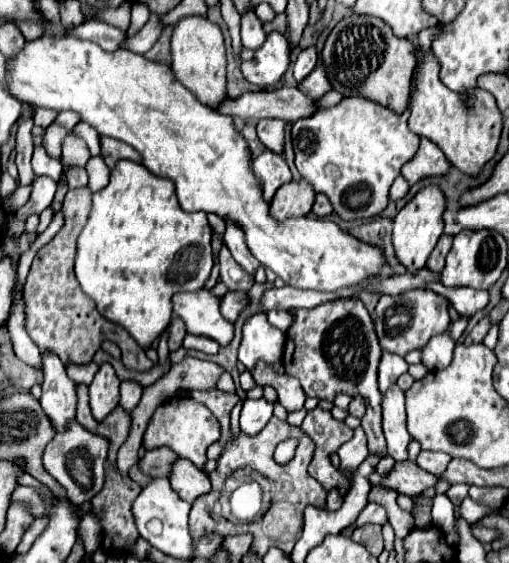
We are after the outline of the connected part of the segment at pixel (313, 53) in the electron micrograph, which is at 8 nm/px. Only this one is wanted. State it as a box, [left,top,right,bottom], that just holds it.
[293,46,317,82]

